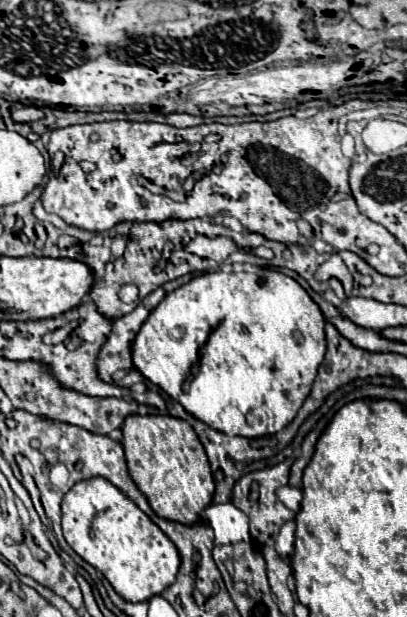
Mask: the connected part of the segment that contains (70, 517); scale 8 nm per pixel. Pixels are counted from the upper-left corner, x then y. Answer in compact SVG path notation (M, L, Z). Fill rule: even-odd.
M104 477L78 481L64 495L62 531L68 545L86 563L96 567L126 601L148 601L176 581L180 567L176 545L132 499Z

